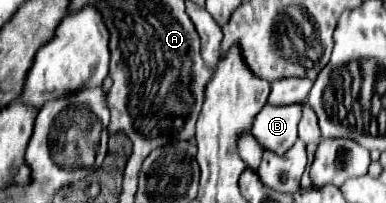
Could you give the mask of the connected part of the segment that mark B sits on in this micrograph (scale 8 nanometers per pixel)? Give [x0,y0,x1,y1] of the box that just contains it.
[252,102,304,152]

